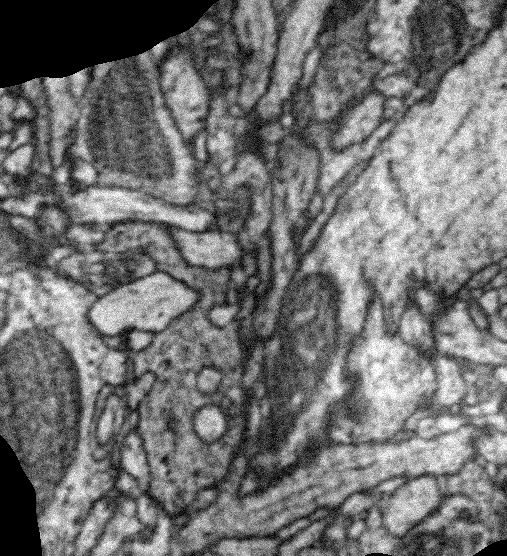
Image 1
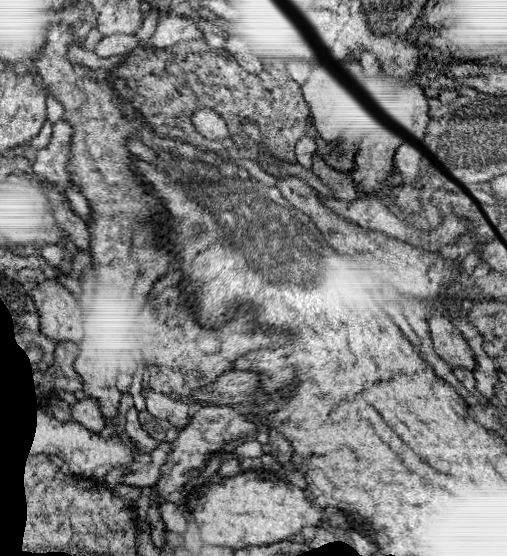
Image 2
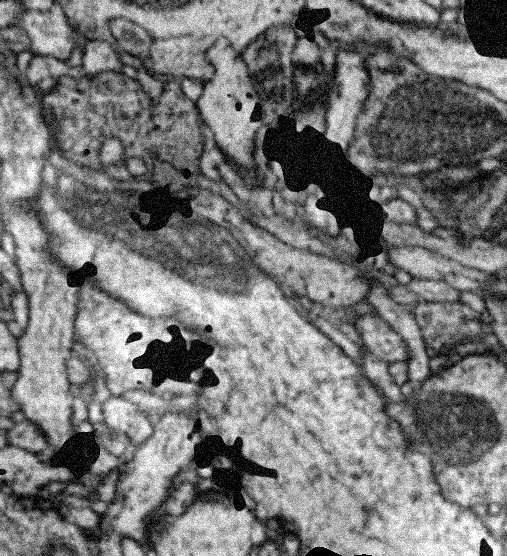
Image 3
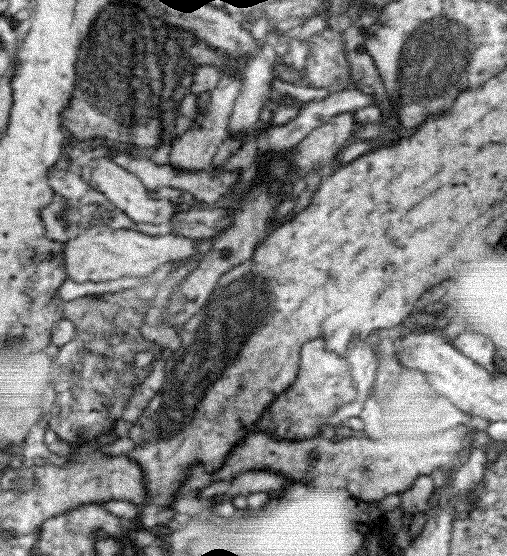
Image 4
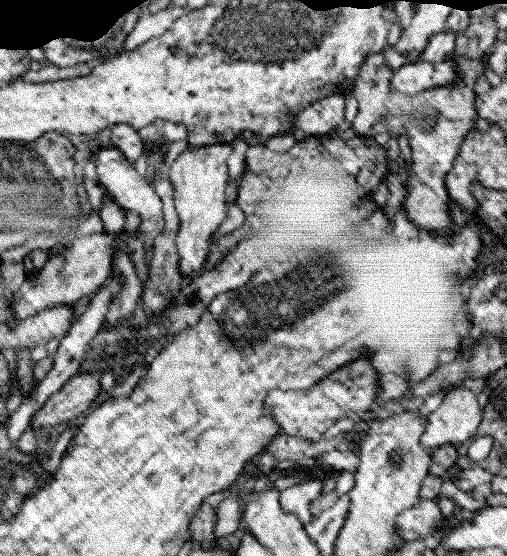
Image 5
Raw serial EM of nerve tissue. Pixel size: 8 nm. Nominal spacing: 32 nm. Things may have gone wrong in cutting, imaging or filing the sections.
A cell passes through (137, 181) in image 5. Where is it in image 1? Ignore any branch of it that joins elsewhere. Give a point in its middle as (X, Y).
(212, 249)

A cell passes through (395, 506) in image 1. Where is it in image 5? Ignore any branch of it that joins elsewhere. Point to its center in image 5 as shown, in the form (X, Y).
(453, 423)

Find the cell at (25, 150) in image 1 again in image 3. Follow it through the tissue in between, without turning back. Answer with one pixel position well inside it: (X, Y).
(411, 9)

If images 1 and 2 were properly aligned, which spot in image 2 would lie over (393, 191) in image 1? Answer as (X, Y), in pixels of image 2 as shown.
(390, 372)

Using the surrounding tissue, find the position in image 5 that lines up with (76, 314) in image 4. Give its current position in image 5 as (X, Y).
(262, 153)

